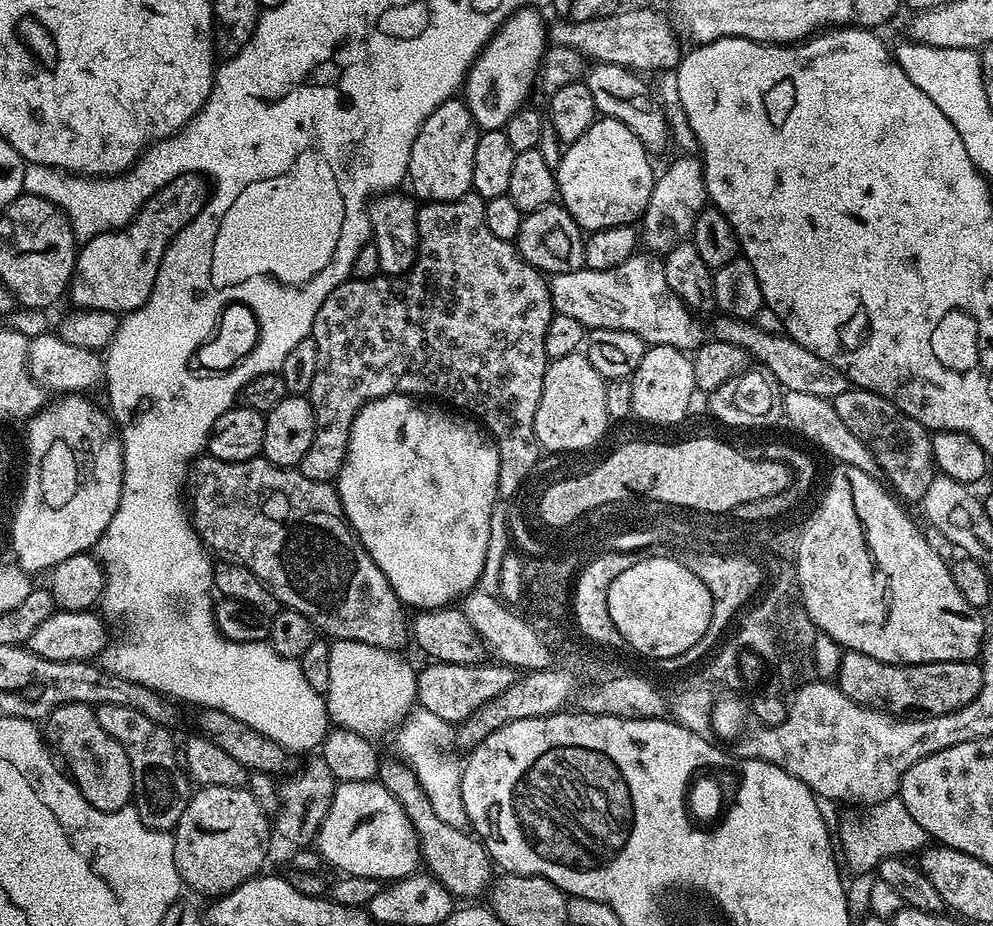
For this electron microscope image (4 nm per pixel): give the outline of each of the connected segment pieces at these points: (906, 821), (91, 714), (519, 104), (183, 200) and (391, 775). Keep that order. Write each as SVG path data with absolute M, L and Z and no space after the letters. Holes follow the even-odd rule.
M898 796L873 805L867 812L862 818L854 816L844 819L838 830L840 840L837 834L839 845L840 842L842 844L840 852L843 863L852 870L853 875L873 873L883 862L908 856L906 854L910 852L917 853L927 845L930 837L910 818L910 812Z
M63 704L51 714L50 723L60 739L63 763L68 763L67 771L71 779L80 787L80 793L90 806L103 812L117 812L129 807L134 797L134 774L126 750L102 726L96 717L96 708L90 704Z
M519 8L492 35L488 45L481 50L472 64L468 78L464 81L462 96L470 114L476 120L477 128L503 129L513 114L529 103L528 95L532 88L534 92L533 81L539 77L540 64L550 44L546 21L540 15L541 9ZM528 80L532 80L532 84Z
M199 172L182 174L151 196L126 227L84 240L76 253L76 272L70 285L73 305L117 314L141 308L154 290L154 282L170 242L174 242L176 235L190 226L194 218L198 218L208 204L209 195L209 181Z
M400 762L395 763L381 763L378 783L386 790L390 790L390 794L394 794L394 798L398 798L398 802L406 810L420 839L420 859L423 867L435 880L442 882L442 886L446 886L446 890L454 898L460 899L461 896L464 899L461 901L472 902L475 901L472 900L475 896L480 896L483 892L485 895L494 883L494 875L492 876L494 861L484 849L483 843L465 829L446 826L446 822L438 818L430 798L426 798L411 768Z

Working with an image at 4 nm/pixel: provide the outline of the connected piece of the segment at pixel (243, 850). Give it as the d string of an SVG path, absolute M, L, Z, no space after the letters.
M200 786L195 789L189 795L188 805L186 810L182 810L182 818L177 822L174 829L174 835L176 841L174 842L174 866L178 870L181 881L185 885L188 884L196 892L201 892L202 895L208 896L207 898L219 898L224 896L230 890L234 890L238 886L242 886L242 882L252 879L253 876L257 875L261 871L260 868L264 864L264 859L268 856L268 832L270 836L270 820L269 817L264 813L263 810L258 806L258 802L252 793L248 791L247 787L242 788L231 788L230 786Z

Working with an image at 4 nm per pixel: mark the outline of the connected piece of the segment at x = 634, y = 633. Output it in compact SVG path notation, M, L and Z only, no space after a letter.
M645 556L638 566L622 570L610 582L608 609L625 645L629 644L640 656L672 662L706 634L711 622L712 594L678 558Z

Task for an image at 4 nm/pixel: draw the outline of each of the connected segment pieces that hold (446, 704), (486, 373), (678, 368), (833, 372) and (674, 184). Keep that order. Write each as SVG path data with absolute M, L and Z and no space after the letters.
M439 662L425 663L425 668L419 669L417 678L416 699L419 707L430 710L430 714L438 714L438 718L442 718L446 723L459 726L464 720L469 720L474 713L482 706L486 706L488 702L494 698L498 698L500 694L518 679L517 673L509 668L507 664L499 662L481 662L478 664L442 664Z
M469 194L450 202L434 200L421 203L416 210L420 247L416 250L416 263L413 264L411 270L405 272L403 276L381 274L372 280L349 278L329 294L326 302L320 304L318 314L312 319L310 333L311 340L318 346L318 374L314 374L314 386L310 386L307 394L308 399L312 401L312 408L316 412L316 437L314 442L310 442L310 450L306 450L306 454L302 454L298 465L298 471L306 478L310 478L314 482L332 484L339 477L344 465L344 459L348 453L350 430L360 408L369 404L371 400L399 394L431 398L433 401L443 402L448 406L457 404L458 407L473 412L477 416L475 419L494 437L496 449L500 451L497 497L501 501L508 500L520 487L525 487L527 476L534 470L535 464L542 457L542 449L534 434L534 414L538 410L538 402L542 398L542 382L546 378L546 370L550 363L550 357L546 354L546 330L554 315L552 295L548 289L549 281L546 279L545 273L539 272L532 264L527 264L520 257L520 250L513 241L497 238L490 230L490 226L486 226L484 202L481 196Z
M653 344L645 347L642 362L638 362L630 379L634 390L632 416L648 424L682 423L692 408L692 395L698 392L692 356L674 346Z
M720 318L716 324L714 336L715 339L742 346L742 350L746 350L749 357L756 361L759 367L768 368L774 374L774 378L778 378L784 392L814 394L814 398L832 401L835 396L842 394L850 387L842 370L830 366L826 358L818 358L818 354L814 354L787 334L767 333L766 330L756 327L755 323L747 320Z
M680 156L664 173L655 177L638 236L649 253L666 254L674 246L685 243L694 230L698 214L709 203L708 191L704 185L704 165L692 156Z

